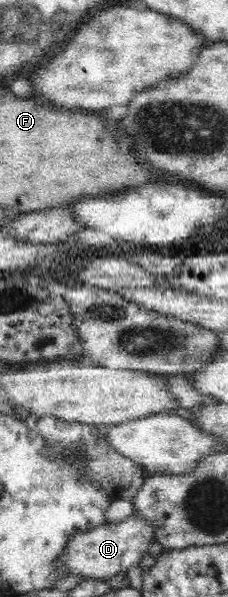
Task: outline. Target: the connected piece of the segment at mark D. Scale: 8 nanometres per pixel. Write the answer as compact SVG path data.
M129 515L116 523L107 523L85 533L75 534L75 538L65 548L66 556L62 559L60 568L70 570L70 574L85 578L111 579L119 572L139 568L145 554L151 554L151 546L157 544L157 527L151 519L141 515Z

